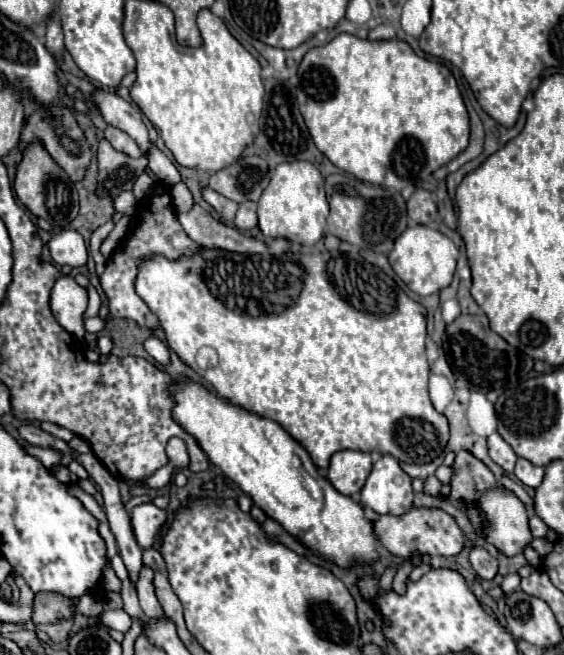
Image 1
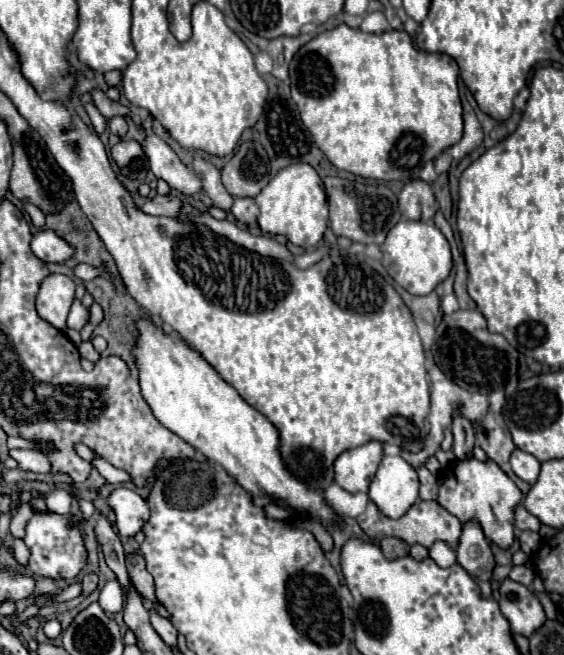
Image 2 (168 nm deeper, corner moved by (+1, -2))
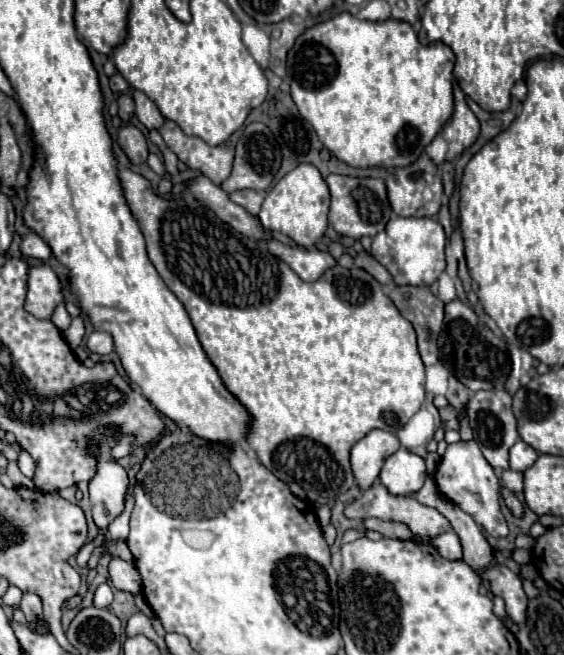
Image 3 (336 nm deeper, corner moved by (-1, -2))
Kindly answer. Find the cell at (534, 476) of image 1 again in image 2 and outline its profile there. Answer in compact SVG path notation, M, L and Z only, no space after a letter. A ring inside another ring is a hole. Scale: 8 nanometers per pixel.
M514 450L512 452L512 458L510 458L510 466L514 470L514 474L518 478L522 478L524 482L528 484L534 484L538 480L538 474L540 474L540 462L528 454L528 452L522 452L522 450Z

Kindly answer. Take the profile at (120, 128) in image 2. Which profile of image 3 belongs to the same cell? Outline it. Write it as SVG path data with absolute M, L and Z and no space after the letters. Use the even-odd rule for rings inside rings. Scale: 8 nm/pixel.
M122 94L118 98L118 114L120 114L120 118L124 122L128 122L132 118L132 114L134 114L134 100L128 94Z

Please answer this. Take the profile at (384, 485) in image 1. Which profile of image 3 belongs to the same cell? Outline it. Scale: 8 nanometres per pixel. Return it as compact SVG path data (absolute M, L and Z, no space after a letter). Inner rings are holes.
M400 448L398 452L386 458L380 472L380 480L390 494L410 496L418 492L426 480L424 458Z

